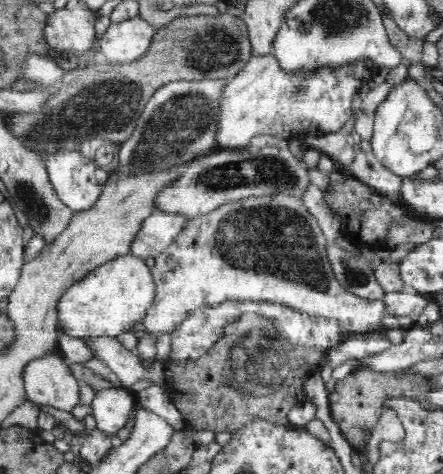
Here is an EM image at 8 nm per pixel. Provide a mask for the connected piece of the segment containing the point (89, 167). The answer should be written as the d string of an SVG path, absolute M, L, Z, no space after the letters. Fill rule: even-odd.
M68 147L53 153L48 152L44 157L48 178L58 195L58 198L73 212L91 209L101 195L108 172L101 169L94 161L84 156L80 151Z

